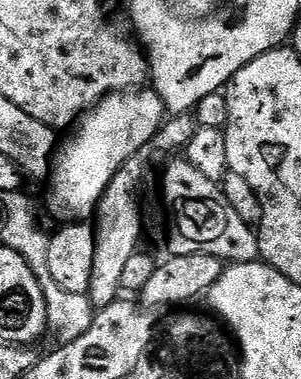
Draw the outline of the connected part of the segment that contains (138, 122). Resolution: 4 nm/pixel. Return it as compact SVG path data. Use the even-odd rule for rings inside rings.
M153 90L114 92L112 95L106 96L78 121L76 127L69 133L71 136L63 144L61 141L57 145L56 155L52 160L52 171L48 176L50 197L46 200L47 210L56 219L62 220L58 222L89 221L98 211L98 204L104 198L104 192L108 190L109 183L115 178L117 172L161 130L167 116L166 103Z

